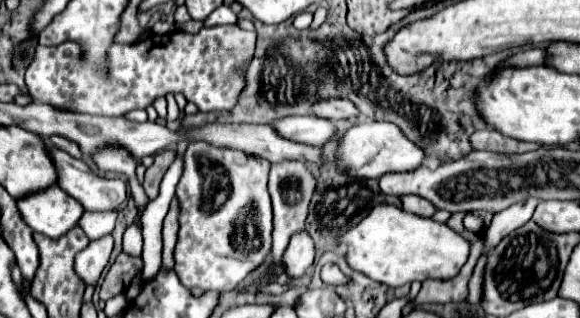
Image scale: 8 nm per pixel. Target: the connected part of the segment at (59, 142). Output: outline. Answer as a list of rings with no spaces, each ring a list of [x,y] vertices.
[[[50,135],[50,137],[48,137],[48,143],[52,143],[56,149],[62,149],[62,151],[70,153],[70,155],[72,155],[72,157],[76,157],[76,159],[82,159],[82,151],[80,151],[80,147],[78,147],[74,141],[66,139],[66,137]]]

